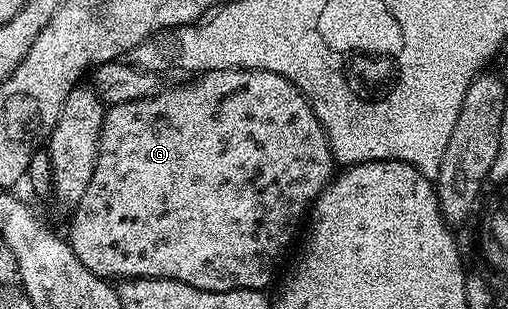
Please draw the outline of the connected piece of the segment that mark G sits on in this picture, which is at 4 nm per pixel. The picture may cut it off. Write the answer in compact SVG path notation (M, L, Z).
M208 69L191 79L188 85L166 89L140 101L117 103L104 112L93 179L89 179L85 195L81 195L79 204L73 210L75 218L71 221L69 236L71 250L77 259L81 259L81 263L85 263L85 267L89 267L89 271L104 279L160 277L214 293L234 289L266 290L266 285L274 279L299 229L299 220L308 216L309 210L323 194L324 187L331 184L336 172L337 162L331 155L331 145L327 142L325 131L307 96L293 83L289 83L289 79L268 69Z

